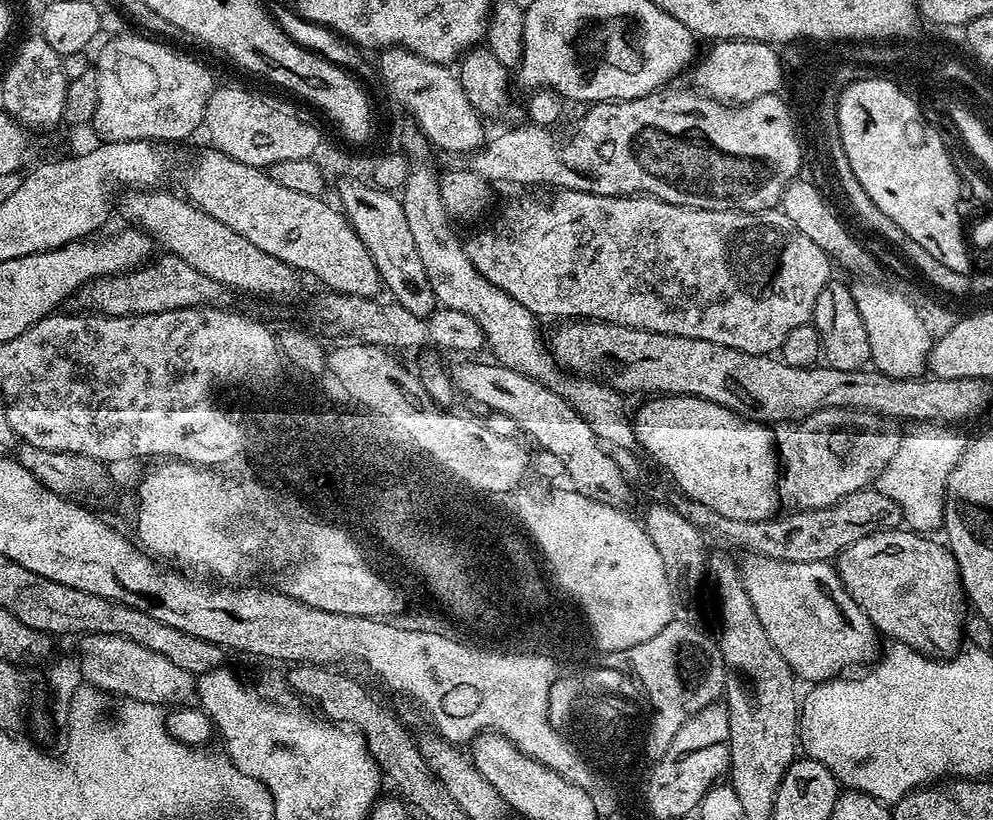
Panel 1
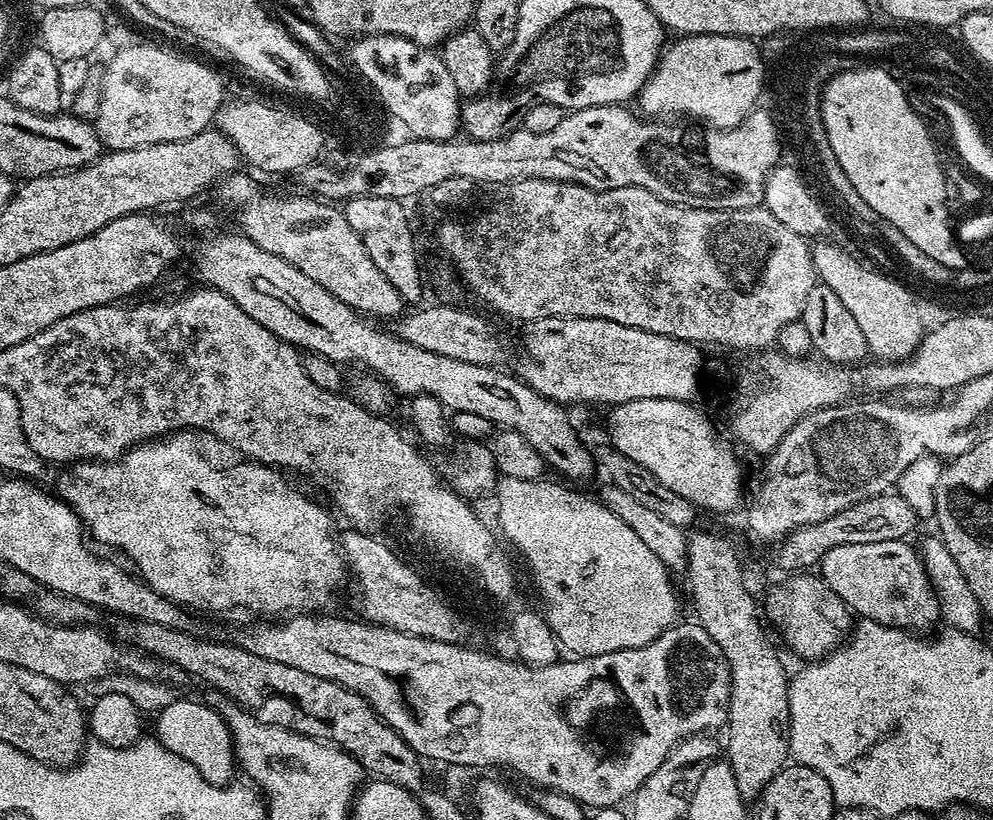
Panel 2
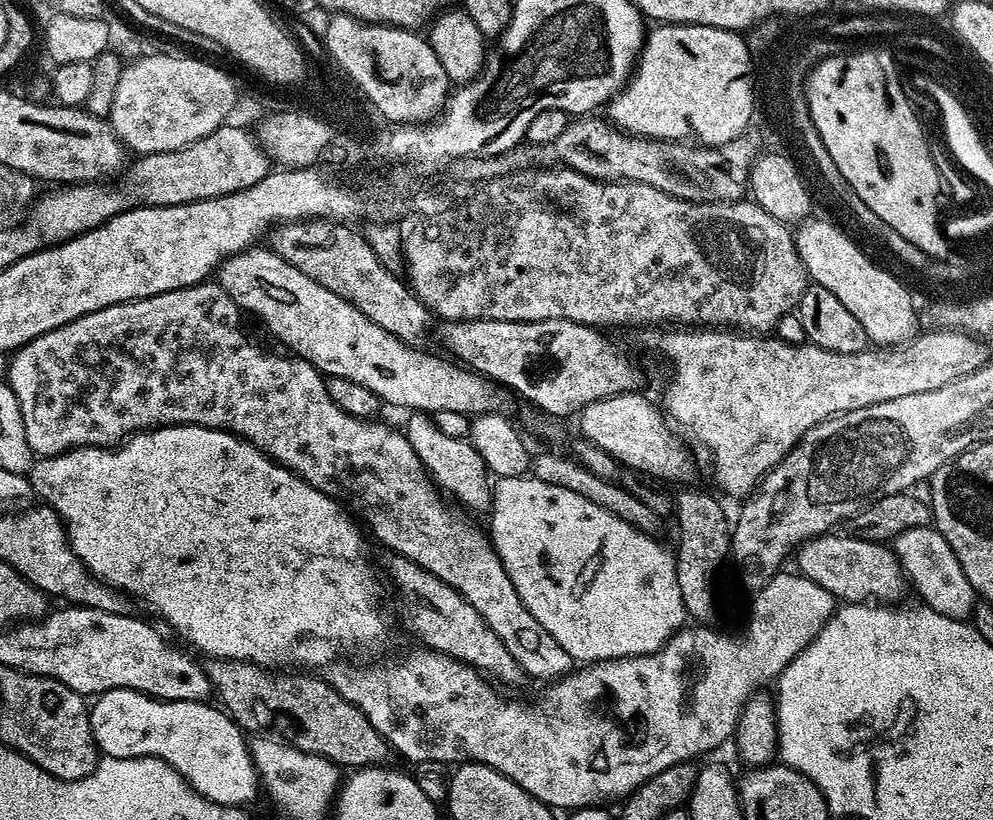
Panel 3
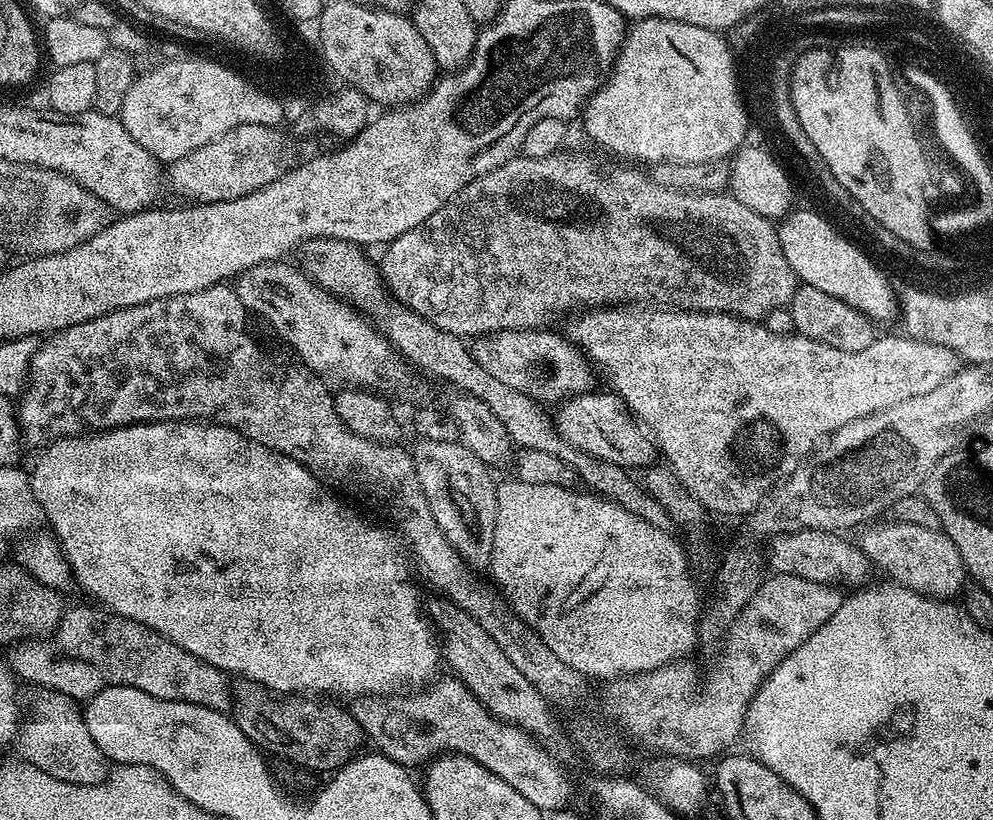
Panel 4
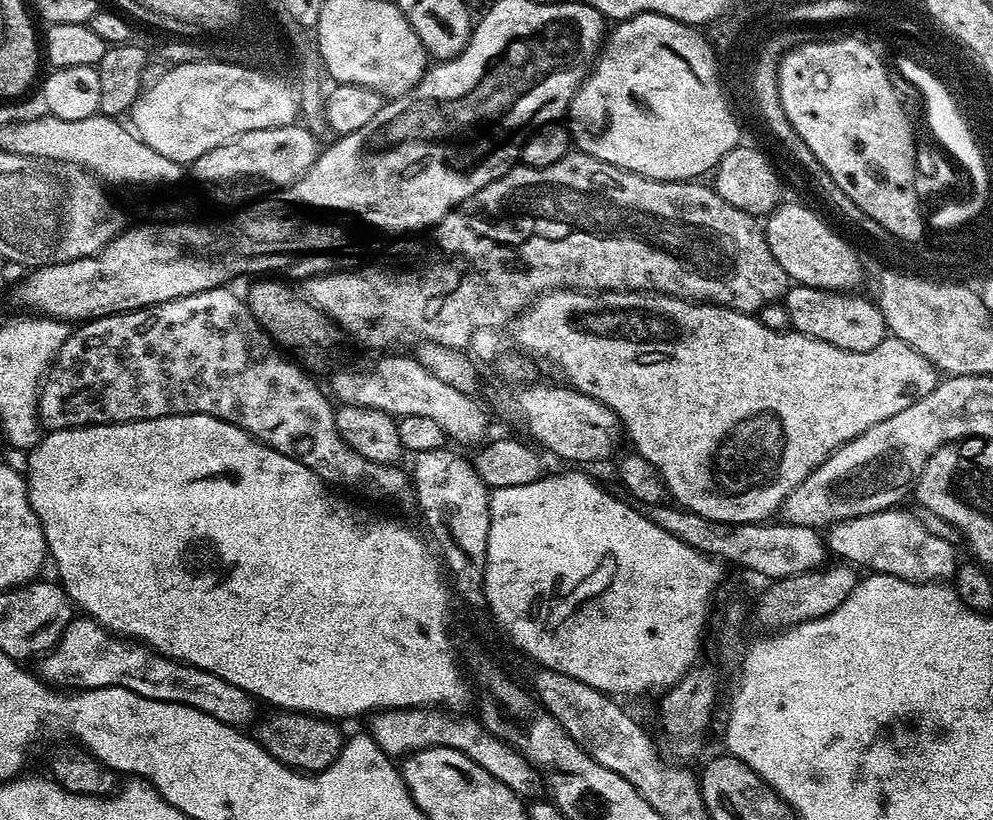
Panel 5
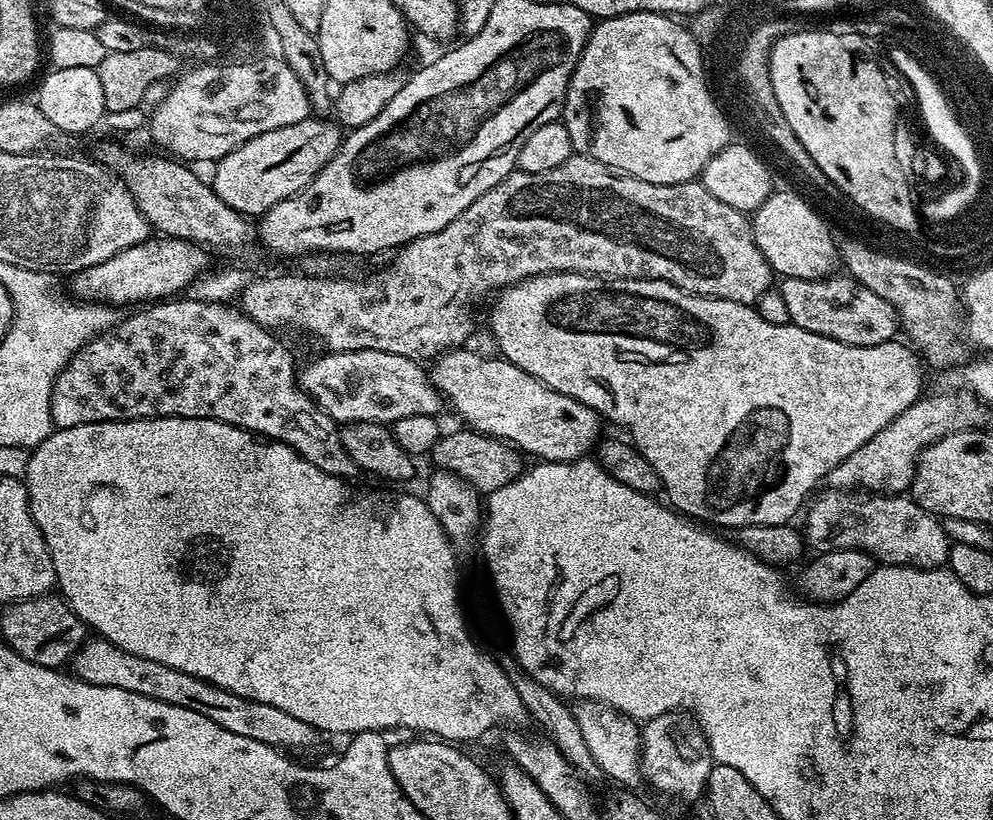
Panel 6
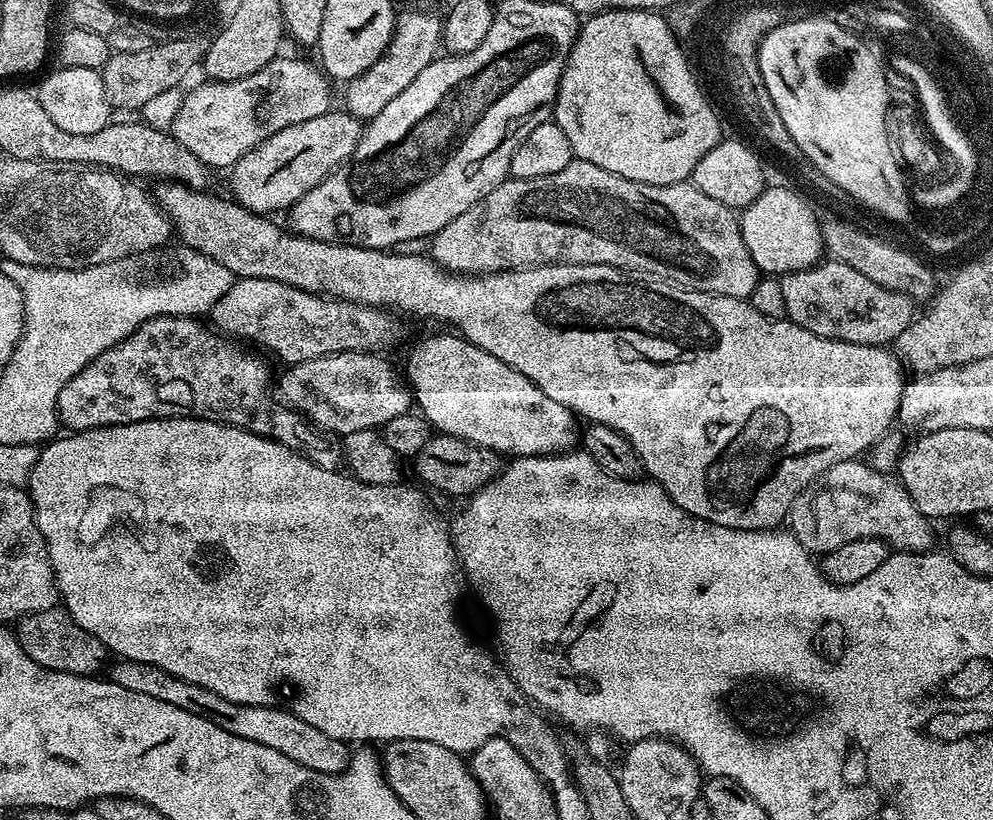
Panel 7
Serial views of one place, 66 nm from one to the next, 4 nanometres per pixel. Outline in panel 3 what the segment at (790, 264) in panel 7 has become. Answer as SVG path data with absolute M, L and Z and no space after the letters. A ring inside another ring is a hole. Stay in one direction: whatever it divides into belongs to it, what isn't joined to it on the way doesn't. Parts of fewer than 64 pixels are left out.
M809 218L795 229L798 258L812 284L822 286L862 322L869 341L876 346L903 346L915 340L916 304L907 284L871 260L859 244L836 227L829 219Z

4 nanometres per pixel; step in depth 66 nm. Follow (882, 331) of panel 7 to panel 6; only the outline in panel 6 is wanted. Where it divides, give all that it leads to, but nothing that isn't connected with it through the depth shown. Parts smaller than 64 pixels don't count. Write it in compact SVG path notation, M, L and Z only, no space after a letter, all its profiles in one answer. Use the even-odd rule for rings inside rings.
M833 274L824 277L823 280L807 280L806 278L784 278L779 281L778 290L782 294L783 300L786 302L787 308L790 309L790 321L797 324L802 330L810 330L810 334L822 334L826 338L834 338L838 342L846 342L850 346L878 346L882 342L893 339L898 332L898 321L896 319L896 311L894 306L890 306L890 302L886 302L882 298L878 298L878 294L874 294L874 290L866 290L866 286L862 286L862 282L858 282L854 277L847 274Z

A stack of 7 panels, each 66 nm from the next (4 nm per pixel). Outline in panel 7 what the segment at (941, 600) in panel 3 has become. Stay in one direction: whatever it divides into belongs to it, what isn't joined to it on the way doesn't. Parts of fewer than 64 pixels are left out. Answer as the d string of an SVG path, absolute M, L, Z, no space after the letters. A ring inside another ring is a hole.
M843 460L812 481L808 500L801 499L790 516L797 542L813 554L836 552L838 546L855 540L882 540L897 552L929 551L933 547L929 517L921 514L895 479L862 461Z

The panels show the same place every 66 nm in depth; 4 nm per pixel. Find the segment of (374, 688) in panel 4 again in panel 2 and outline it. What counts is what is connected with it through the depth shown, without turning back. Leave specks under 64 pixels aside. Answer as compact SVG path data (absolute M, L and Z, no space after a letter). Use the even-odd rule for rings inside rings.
M181 430L129 448L118 460L107 462L82 460L73 463L71 467L61 467L57 471L60 473L56 476L55 495L65 500L76 511L76 516L93 541L96 539L98 543L105 544L108 548L117 548L118 551L125 552L132 559L131 567L145 584L149 584L155 592L162 594L170 602L179 604L185 610L191 610L193 613L232 612L235 608L245 608L248 612L261 612L264 615L261 617L264 618L284 618L289 614L316 614L327 609L324 607L331 602L332 595L335 594L340 583L346 580L346 565L338 549L338 536L335 531L332 533L333 513L331 511L328 513L318 501L303 496L287 480L289 477L283 471L267 464L240 462L244 464L232 464L229 468L215 468L200 453L200 444L196 441L196 436L195 431Z

